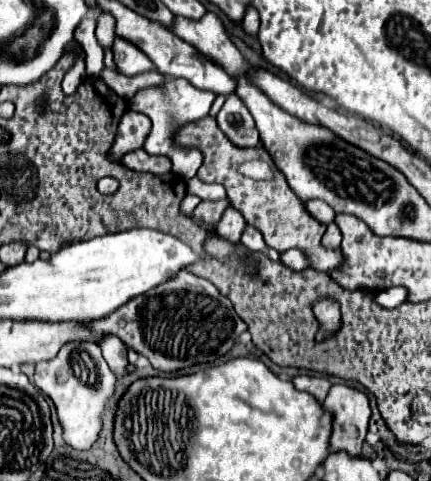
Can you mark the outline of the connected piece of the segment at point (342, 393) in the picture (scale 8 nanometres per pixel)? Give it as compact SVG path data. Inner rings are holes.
M333 385L323 407L333 413L330 450L343 450L351 457L359 455L359 443L367 435L371 417L367 395L349 385Z

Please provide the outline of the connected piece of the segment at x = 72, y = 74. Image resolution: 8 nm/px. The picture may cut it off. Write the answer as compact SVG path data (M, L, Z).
M79 49L77 63L65 74L61 83L62 90L66 95L72 95L85 79L85 61L83 59L85 59L85 55Z

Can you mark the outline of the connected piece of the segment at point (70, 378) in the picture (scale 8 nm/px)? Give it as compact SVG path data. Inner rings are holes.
M67 343L55 359L51 361L41 361L35 365L35 387L41 389L53 403L55 403L55 409L57 409L57 417L59 417L59 423L63 427L63 439L67 445L71 445L73 449L79 449L79 451L87 451L97 439L99 439L99 433L103 429L103 411L105 411L105 405L109 401L109 397L115 393L115 375L113 371L107 367L103 355L101 355L101 347L95 345L95 343ZM77 351L85 351L93 363L95 363L95 369L97 369L97 383L93 387L89 385L83 385L79 381L79 377L75 377L73 373L73 367L71 367L71 359L73 359L73 353Z

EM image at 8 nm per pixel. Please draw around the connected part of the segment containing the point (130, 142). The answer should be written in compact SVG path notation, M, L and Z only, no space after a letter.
M125 111L123 115L125 117L119 121L115 143L111 145L111 151L109 151L111 161L119 161L125 153L143 147L143 141L151 129L151 121L145 115L133 113L133 111Z

